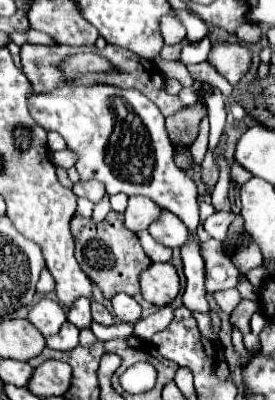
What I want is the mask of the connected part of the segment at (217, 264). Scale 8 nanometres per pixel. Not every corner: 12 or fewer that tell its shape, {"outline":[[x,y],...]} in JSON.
{"outline":[[218,241],[200,243],[206,291],[238,287],[244,273],[218,251]]}

